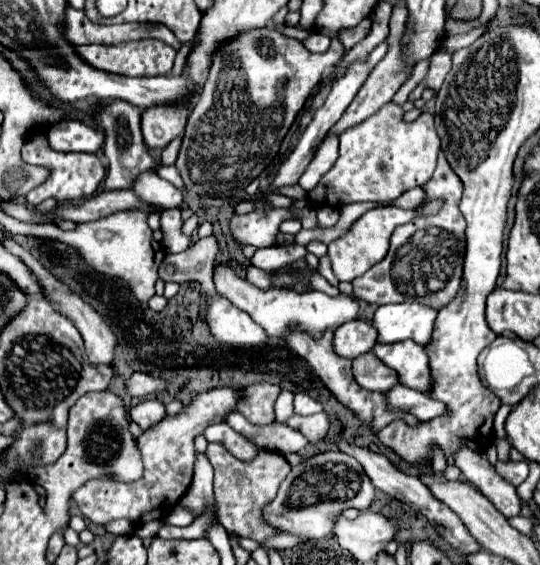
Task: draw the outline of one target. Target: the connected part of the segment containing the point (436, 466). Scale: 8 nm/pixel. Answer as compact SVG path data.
M433 445L433 459L431 464L431 469L434 473L440 474L442 473L446 467L448 466L447 460L444 456L444 453L441 451L439 447Z

